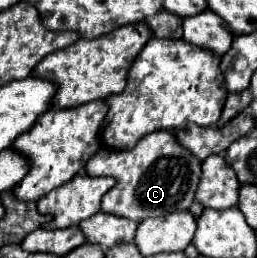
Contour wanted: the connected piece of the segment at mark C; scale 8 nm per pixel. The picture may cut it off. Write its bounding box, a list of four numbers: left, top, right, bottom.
[85,132,201,222]

